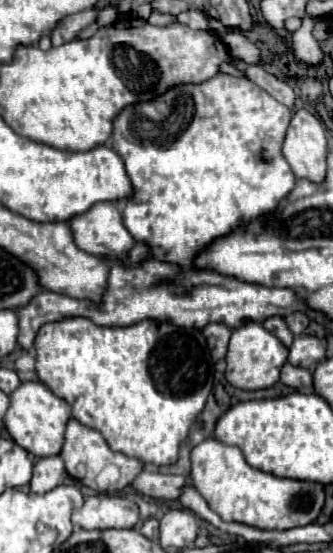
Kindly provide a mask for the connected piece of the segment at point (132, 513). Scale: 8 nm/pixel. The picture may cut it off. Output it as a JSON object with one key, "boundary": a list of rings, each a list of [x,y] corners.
{"boundary":[[[92,495],[72,515],[72,523],[80,525],[82,529],[132,529],[138,521],[140,521],[140,515],[138,515],[136,503],[116,495]]]}

